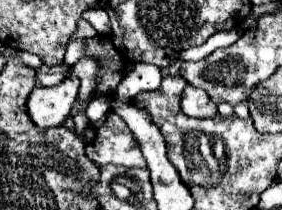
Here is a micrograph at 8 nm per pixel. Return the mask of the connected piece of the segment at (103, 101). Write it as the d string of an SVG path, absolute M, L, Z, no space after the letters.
M96 96L90 104L88 104L88 108L86 108L86 116L88 116L88 120L90 122L96 122L96 120L100 120L108 110L110 110L110 96Z

